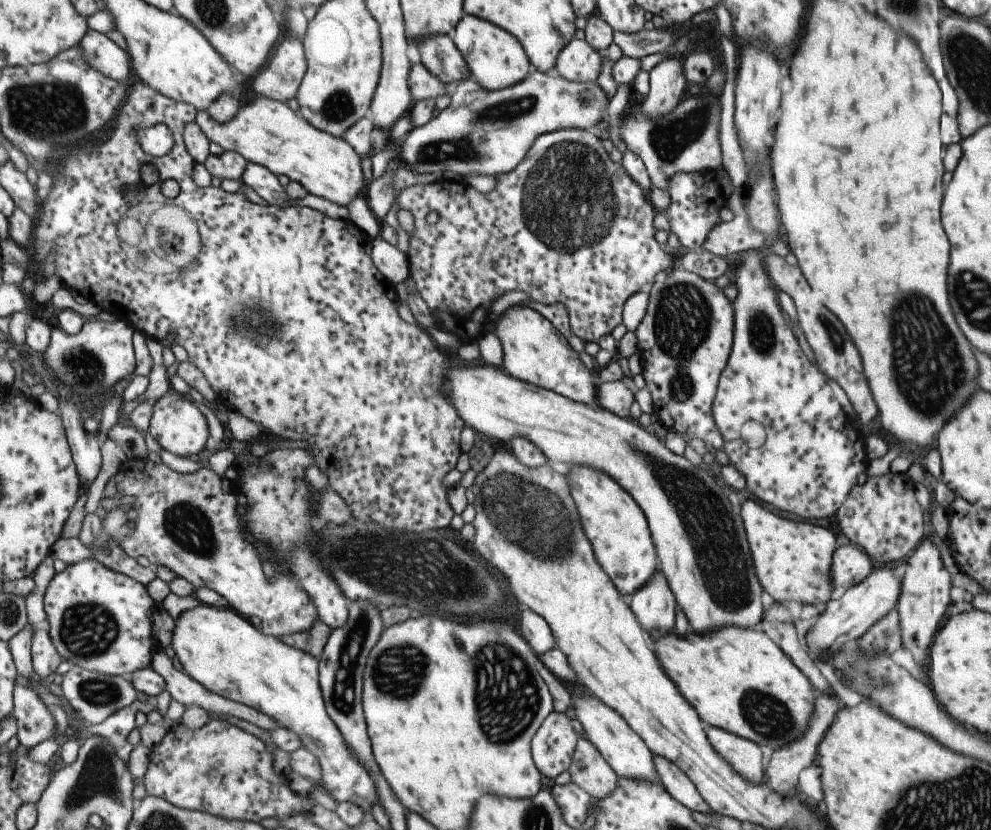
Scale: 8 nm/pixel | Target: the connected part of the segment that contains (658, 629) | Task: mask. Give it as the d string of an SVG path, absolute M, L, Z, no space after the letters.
M659 574L645 582L629 602L631 612L647 634L667 634L675 624L675 598Z

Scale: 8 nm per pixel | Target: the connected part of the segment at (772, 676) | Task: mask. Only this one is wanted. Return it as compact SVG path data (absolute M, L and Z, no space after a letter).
M723 626L715 630L707 638L695 638L695 634L687 634L683 638L657 638L653 640L657 650L657 660L665 674L669 674L671 682L677 686L687 702L697 710L699 718L717 728L723 728L739 738L755 742L757 746L770 746L771 750L785 746L785 742L795 742L807 730L807 724L813 716L813 690L807 678L795 668L775 641L768 635L757 630L737 630L739 626Z

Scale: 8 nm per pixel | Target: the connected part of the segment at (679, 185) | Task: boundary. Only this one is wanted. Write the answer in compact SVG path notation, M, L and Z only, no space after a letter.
M705 169L691 174L677 172L667 180L667 194L669 204L665 214L669 222L669 232L675 234L679 244L685 246L687 250L698 251L702 242L705 242L709 230L724 220L719 218L719 210L725 207L726 203L725 196L717 184L717 171Z

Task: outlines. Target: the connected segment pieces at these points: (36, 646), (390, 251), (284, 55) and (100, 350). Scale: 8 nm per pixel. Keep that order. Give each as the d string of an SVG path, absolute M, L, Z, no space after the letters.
M43 629L33 631L30 642L30 659L31 668L37 676L45 678L49 674L54 674L59 664L59 657L48 632Z
M379 235L372 240L370 260L381 276L396 287L409 278L406 254L383 241Z
M280 39L266 66L255 76L246 79L245 84L251 93L285 103L295 98L305 71L302 42Z
M86 321L77 334L67 334L60 328L50 328L49 344L42 354L42 362L51 370L53 377L69 386L71 396L97 396L111 388L115 380L131 374L135 368L135 358L131 338L133 329L123 321Z

